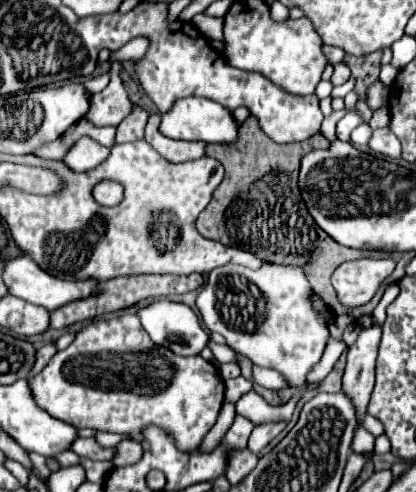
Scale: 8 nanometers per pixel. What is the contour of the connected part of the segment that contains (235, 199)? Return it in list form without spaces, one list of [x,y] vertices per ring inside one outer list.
[[[248,117],[239,125],[238,139],[234,141],[234,145],[206,147],[206,155],[218,159],[224,165],[226,173],[222,183],[216,187],[212,201],[198,215],[196,229],[206,239],[250,251],[262,261],[304,267],[312,289],[334,311],[334,315],[348,315],[348,311],[338,305],[334,287],[330,285],[330,275],[344,261],[382,257],[384,253],[358,251],[338,245],[330,235],[316,227],[314,219],[308,215],[298,189],[300,159],[308,151],[326,149],[328,145],[330,141],[322,133],[316,133],[314,137],[298,143],[274,143],[270,137],[266,137],[266,133],[262,133],[256,117]]]

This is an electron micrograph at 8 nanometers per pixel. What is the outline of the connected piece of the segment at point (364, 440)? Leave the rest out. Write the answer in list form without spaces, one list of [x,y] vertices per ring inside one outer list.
[[[358,429],[352,441],[352,451],[354,453],[370,453],[374,449],[374,435],[368,433],[366,429]]]

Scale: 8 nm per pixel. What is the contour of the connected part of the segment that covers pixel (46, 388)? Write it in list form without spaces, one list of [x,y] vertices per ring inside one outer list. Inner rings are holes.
[[[120,315],[90,323],[88,327],[78,331],[72,345],[68,345],[64,351],[58,351],[50,359],[50,363],[28,381],[28,385],[40,409],[76,429],[88,427],[96,431],[110,431],[140,441],[142,429],[148,425],[156,425],[160,429],[166,429],[166,433],[174,437],[180,449],[196,449],[202,443],[204,435],[216,423],[218,411],[224,403],[224,383],[218,369],[200,355],[180,357],[160,345],[156,351],[156,345],[150,341],[136,315]],[[116,361],[124,363],[122,371],[118,371],[120,367],[116,365]]]

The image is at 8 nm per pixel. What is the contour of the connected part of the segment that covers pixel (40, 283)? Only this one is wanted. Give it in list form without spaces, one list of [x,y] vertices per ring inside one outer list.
[[[22,255],[22,257],[14,257],[14,259],[8,259],[4,261],[4,269],[2,269],[2,281],[6,281],[6,287],[8,287],[8,293],[14,295],[14,297],[20,297],[28,303],[34,303],[34,305],[40,305],[48,311],[52,309],[58,309],[70,301],[76,301],[76,299],[82,299],[82,297],[88,297],[90,293],[94,293],[98,281],[94,279],[88,279],[88,281],[60,281],[48,273],[44,273],[28,255]]]

